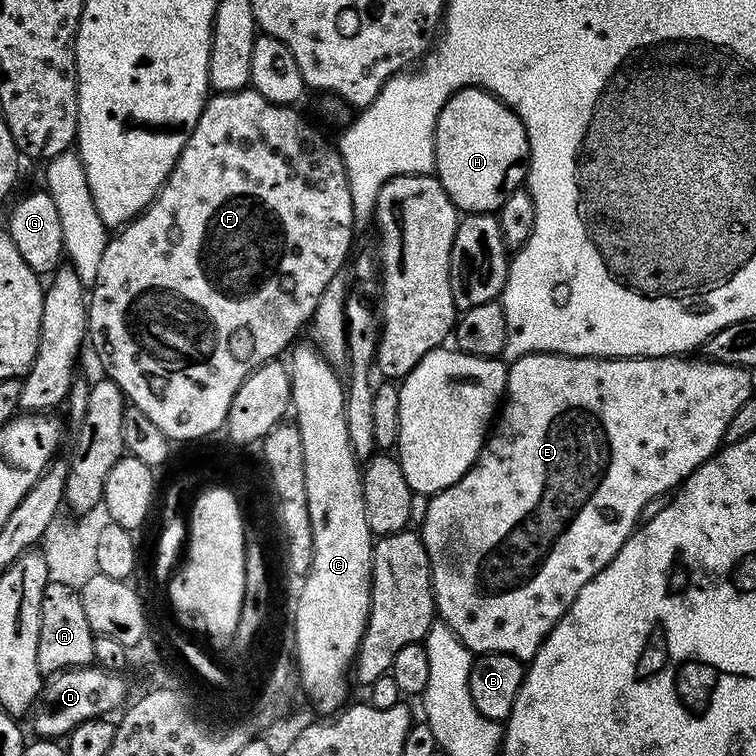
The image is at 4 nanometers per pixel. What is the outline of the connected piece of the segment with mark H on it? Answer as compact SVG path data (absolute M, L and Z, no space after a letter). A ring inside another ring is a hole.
M477 86L474 88L464 88L460 92L456 92L446 102L446 106L442 106L442 110L436 119L436 147L434 149L434 175L437 180L442 182L442 186L446 190L446 194L456 203L457 209L461 213L470 212L486 212L489 214L499 213L502 202L506 202L506 198L511 192L517 191L525 183L528 174L528 135L522 126L522 122L518 118L518 114L514 114L514 110L510 110L503 104L497 96L492 95L487 87Z

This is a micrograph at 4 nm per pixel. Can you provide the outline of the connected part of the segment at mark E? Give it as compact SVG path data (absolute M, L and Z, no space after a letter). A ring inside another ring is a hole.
M535 352L529 356L523 356L517 360L511 361L507 365L508 369L508 387L504 389L502 397L502 407L499 409L498 415L494 420L494 427L491 429L490 435L484 441L484 449L478 454L476 463L462 478L458 478L458 482L454 482L446 490L435 493L428 501L428 507L424 509L424 515L419 521L418 535L426 546L426 554L430 558L430 570L432 571L432 596L436 600L436 611L439 619L446 626L450 626L450 630L454 630L454 634L467 646L468 651L473 654L482 652L505 652L514 658L525 662L531 661L536 655L538 649L544 645L544 639L552 632L552 628L567 612L568 607L574 602L574 598L582 590L582 586L586 586L586 582L590 582L590 578L594 578L603 568L608 565L618 554L620 547L628 541L634 529L637 527L638 521L641 519L640 511L651 502L655 496L660 496L663 492L671 493L673 490L683 484L686 477L691 474L702 462L706 462L714 453L720 451L724 444L724 434L726 426L734 418L734 414L738 414L738 406L742 406L742 402L746 402L754 394L752 388L753 376L749 369L739 368L738 366L730 366L729 364L719 364L713 360L705 360L697 358L697 360L688 360L687 355L677 354L675 356L637 356L635 358L597 358L594 356L558 356L551 352Z

